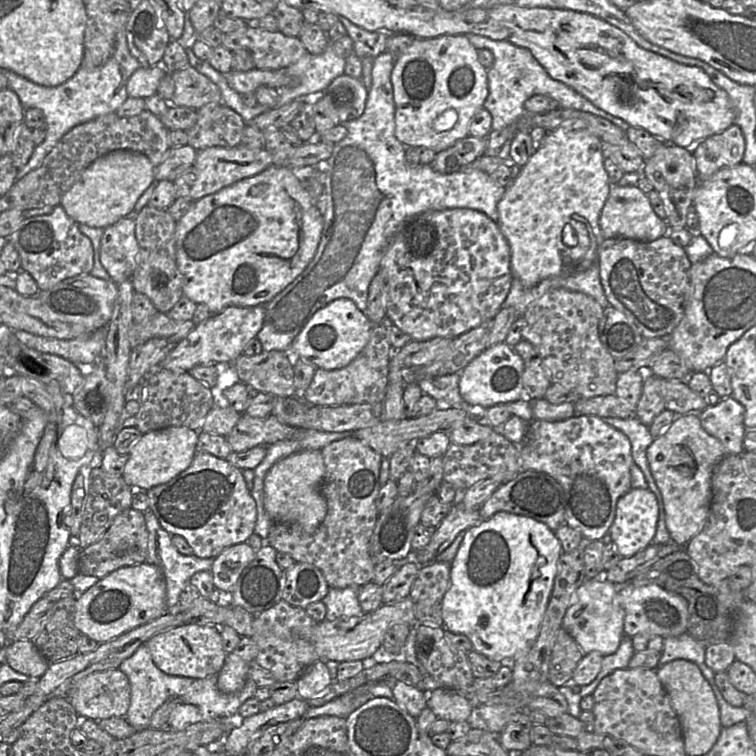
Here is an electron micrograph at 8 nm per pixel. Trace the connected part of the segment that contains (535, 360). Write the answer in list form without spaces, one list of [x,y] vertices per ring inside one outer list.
[[[523,338],[513,347],[513,349],[524,362],[524,398],[530,400],[544,398],[547,389],[552,384],[547,377],[539,353],[529,341]]]

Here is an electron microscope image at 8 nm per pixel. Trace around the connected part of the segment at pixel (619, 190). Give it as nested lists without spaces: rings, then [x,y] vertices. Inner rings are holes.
[[[611,185],[609,196],[600,213],[599,224],[604,239],[628,238],[651,242],[667,235],[669,225],[654,212],[648,196],[636,185],[620,187]]]

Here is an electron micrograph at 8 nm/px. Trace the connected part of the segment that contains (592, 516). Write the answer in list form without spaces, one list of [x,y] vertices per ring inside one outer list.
[[[575,415],[566,420],[558,421],[545,421],[545,420],[532,420],[529,423],[523,441],[518,444],[520,451],[521,471],[534,470],[546,473],[555,478],[562,486],[565,493],[565,522],[572,528],[579,530],[584,539],[587,541],[601,540],[605,534],[608,533],[610,526],[613,523],[616,513],[616,504],[618,499],[631,489],[631,474],[630,470],[635,464],[632,453],[631,443],[628,437],[617,430],[616,428],[607,424],[602,418],[595,415]]]

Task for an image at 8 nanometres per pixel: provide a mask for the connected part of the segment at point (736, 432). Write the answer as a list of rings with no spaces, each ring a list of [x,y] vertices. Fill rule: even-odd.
[[[714,396],[698,415],[703,429],[721,441],[727,454],[741,455],[745,451],[745,409],[735,398],[730,396],[720,399]]]

